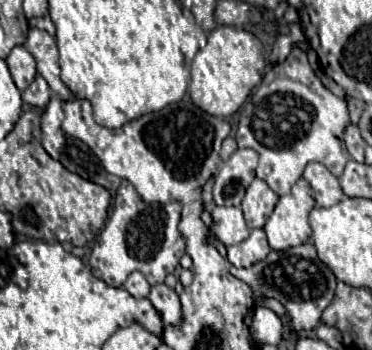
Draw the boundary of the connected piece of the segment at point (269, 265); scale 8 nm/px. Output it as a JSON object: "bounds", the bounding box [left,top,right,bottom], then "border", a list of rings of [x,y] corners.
{"bounds":[231,242,335,330],"border":[[[309,242],[289,248],[289,250],[283,250],[283,252],[271,250],[263,262],[257,262],[251,268],[231,266],[231,274],[251,286],[255,302],[261,302],[265,298],[279,300],[287,308],[295,330],[317,326],[323,310],[331,304],[331,300],[335,296],[335,276],[317,258],[317,250]]]}

